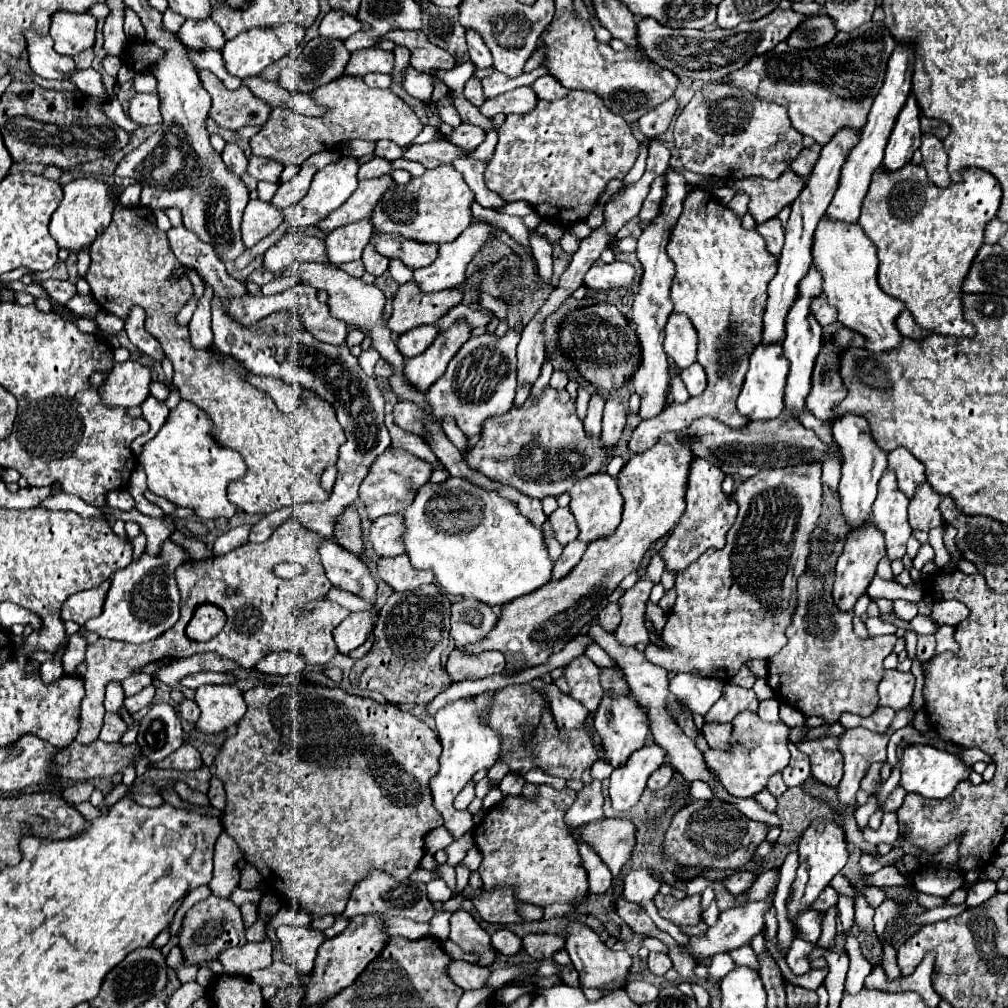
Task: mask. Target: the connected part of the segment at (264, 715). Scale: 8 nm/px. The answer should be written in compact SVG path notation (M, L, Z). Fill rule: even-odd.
M312 684L256 686L244 692L244 700L248 704L248 710L244 718L238 722L238 732L224 742L214 762L216 764L214 774L224 782L224 790L226 790L226 808L224 808L222 826L226 834L236 840L238 848L244 854L244 860L268 880L272 891L282 894L289 901L294 898L300 904L300 908L312 916L312 920L322 918L324 914L344 912L348 894L352 894L356 882L368 878L368 872L372 874L372 870L384 870L386 874L392 874L396 880L406 880L420 866L420 860L424 856L426 832L444 824L442 816L432 806L432 796L428 788L430 778L438 770L438 756L442 750L434 730L414 714L404 712L394 704L378 704L370 698L350 696L340 688L326 688L326 686L312 686ZM276 702L280 702L278 708L280 712L276 712L274 706Z

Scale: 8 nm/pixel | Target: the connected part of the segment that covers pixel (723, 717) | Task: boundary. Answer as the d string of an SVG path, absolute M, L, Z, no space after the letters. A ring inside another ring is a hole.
M726 682L720 700L708 710L708 714L704 716L704 722L732 722L736 714L744 710L756 712L756 708L758 708L758 698L752 690Z

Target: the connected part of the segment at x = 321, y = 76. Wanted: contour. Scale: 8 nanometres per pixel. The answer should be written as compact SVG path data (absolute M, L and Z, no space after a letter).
M318 36L304 46L302 58L296 58L294 68L282 68L278 82L284 90L310 92L316 86L328 84L342 76L348 58L350 52L344 48L342 40Z

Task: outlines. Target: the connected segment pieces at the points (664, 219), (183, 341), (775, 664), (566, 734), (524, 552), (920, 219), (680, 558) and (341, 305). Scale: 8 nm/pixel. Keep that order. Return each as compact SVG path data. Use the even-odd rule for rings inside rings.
M666 172L666 182L668 182L668 192L660 210L660 216L642 232L638 238L636 254L638 260L642 262L644 274L640 280L640 290L634 298L632 306L632 322L636 324L636 334L640 338L642 346L642 364L636 370L632 378L632 392L640 396L640 418L656 418L656 414L662 414L666 408L666 396L668 396L668 384L670 384L670 370L668 370L668 358L662 350L664 342L664 326L668 316L672 314L672 302L670 302L670 286L674 278L674 264L670 262L666 254L666 244L668 244L668 232L676 224L680 212L682 212L682 200L686 194L686 180L674 172Z
M112 186L112 196L114 196L114 214L110 226L94 240L90 246L90 270L84 276L92 288L92 296L96 298L98 306L120 320L128 318L128 310L132 306L140 306L146 312L146 330L152 334L164 348L166 358L174 366L174 382L180 388L182 400L194 402L198 408L202 408L214 422L214 436L218 438L220 444L238 450L246 462L246 474L244 478L231 483L227 489L227 497L232 504L236 504L240 510L248 514L268 514L284 506L298 506L304 502L324 502L328 498L328 492L324 492L318 484L322 472L328 466L334 466L338 460L338 448L346 442L346 434L336 418L336 412L332 410L330 402L324 402L324 398L316 398L312 390L304 390L304 398L298 406L296 412L284 414L276 410L276 404L272 398L256 386L248 384L248 370L236 362L236 358L228 358L228 354L220 354L214 346L208 348L194 348L190 342L188 326L180 326L176 322L176 316L180 308L194 296L192 282L188 274L182 274L180 278L174 276L178 268L182 268L180 262L176 262L176 256L172 254L168 246L168 238L164 230L158 230L156 218L152 210L140 206L140 208L124 208L120 206L118 198L122 194L122 186Z
M810 572L800 578L798 608L792 624L786 628L786 636L788 644L768 662L768 684L776 690L776 696L780 700L798 708L804 716L822 716L828 724L838 722L840 712L868 717L879 707L876 686L884 674L882 660L892 652L896 634L860 640L852 630L852 612L840 612L832 602L832 594L826 592L818 580L812 580Z
M510 684L502 690L496 690L492 694L492 706L482 714L482 722L492 726L500 738L500 754L496 762L510 766L510 772L518 776L524 776L532 768L542 768L544 774L564 780L580 778L582 772L588 770L598 758L592 732L588 730L592 728L592 718L594 714L590 712L584 728L576 730L556 726L548 704L530 684Z
M464 478L424 484L402 518L406 526L402 544L410 564L416 570L430 570L450 596L476 598L494 606L534 592L550 580L554 564L542 542L542 532L512 502Z
M902 166L896 172L884 172L884 168L876 168L872 174L870 190L862 204L862 214L858 224L866 232L866 236L876 244L880 270L878 270L878 284L880 288L902 300L906 308L914 314L918 326L932 330L934 334L944 336L974 336L974 326L964 322L962 316L962 280L968 274L972 258L976 256L978 248L984 244L984 226L996 216L1000 206L1000 184L992 174L986 170L968 168L962 174L962 182L952 182L946 188L938 188L926 176L922 166Z
M696 458L692 462L688 492L686 492L686 512L682 514L678 526L668 534L666 544L658 552L666 564L666 570L682 572L692 562L696 562L696 558L700 558L700 554L704 554L708 548L716 548L716 550L724 548L726 534L732 528L732 522L736 520L736 514L738 514L738 506L732 500L732 496L724 494L722 480L724 480L724 474L720 472L718 466L702 458Z
M302 262L298 264L298 268L288 268L284 270L282 276L300 276L300 280L304 284L310 284L314 286L316 290L326 290L328 296L330 296L330 302L328 302L328 308L330 308L330 314L348 322L350 326L360 326L362 330L370 330L372 334L372 346L380 352L380 356L384 360L388 360L396 372L394 376L390 378L390 386L392 390L400 396L400 400L410 400L410 402L416 402L420 408L426 408L426 400L424 400L424 394L422 392L416 392L414 388L408 386L408 382L404 380L402 376L402 366L404 366L404 356L398 352L394 340L392 340L392 332L386 328L386 324L382 322L382 310L384 310L384 292L372 284L364 284L362 278L354 278L350 274L346 274L344 270L340 270L338 266L334 264L322 264L322 262Z

